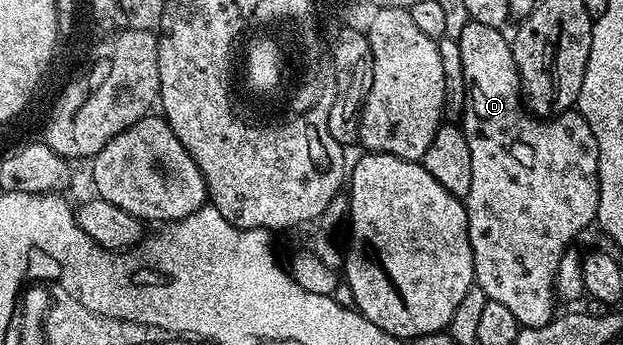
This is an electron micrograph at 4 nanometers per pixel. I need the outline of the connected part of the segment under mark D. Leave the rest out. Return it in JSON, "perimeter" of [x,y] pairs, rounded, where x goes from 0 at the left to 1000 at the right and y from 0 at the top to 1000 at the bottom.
{"perimeter":[[[746,61],[746,75],[735,96],[738,148],[742,151],[742,186],[745,188],[745,241],[748,243],[748,278],[745,281],[745,325],[742,333],[742,374],[748,394],[748,417],[754,417],[754,557],[748,577],[751,614],[751,693],[761,742],[761,788],[764,791],[762,826],[780,846],[787,875],[798,875],[835,930],[836,948],[875,945],[886,930],[889,901],[886,875],[894,872],[892,861],[892,791],[896,788],[896,754],[902,754],[907,725],[920,710],[918,701],[944,652],[957,643],[960,614],[960,580],[963,577],[963,501],[960,499],[960,406],[947,371],[947,359],[923,316],[909,319],[894,330],[884,348],[868,348],[856,336],[844,316],[838,293],[835,255],[835,223],[831,197],[825,186],[820,119],[809,110],[809,87],[795,75],[767,70],[766,64]]]}

